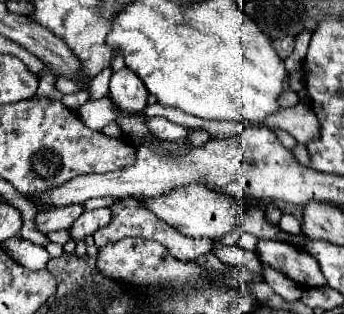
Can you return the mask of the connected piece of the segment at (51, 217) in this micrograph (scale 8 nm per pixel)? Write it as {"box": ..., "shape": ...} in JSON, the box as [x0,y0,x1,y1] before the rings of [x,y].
{"box":[34,205,82,235],"shape":[[[72,205],[72,207],[60,207],[56,211],[50,211],[50,213],[38,213],[34,223],[36,223],[36,229],[44,235],[52,233],[52,231],[60,231],[60,229],[70,229],[70,225],[80,217],[82,209],[78,205]]]}

